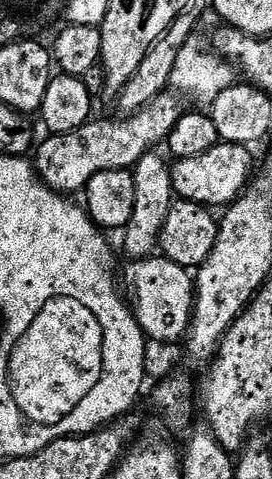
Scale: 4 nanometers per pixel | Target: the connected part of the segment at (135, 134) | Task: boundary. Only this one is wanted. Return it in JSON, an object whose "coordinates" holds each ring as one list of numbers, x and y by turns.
{"coordinates":[[167,91,152,99,148,107,119,116,119,121,91,119,76,131,47,136,47,141,37,146,32,157,38,178,57,193,74,195,70,193,81,194,92,175,100,175,100,171,133,170,138,160,146,153,157,150,158,144,161,146,176,127,177,121,184,114,184,109,178,106,177,100,179,101,179,98,173,92]]}

